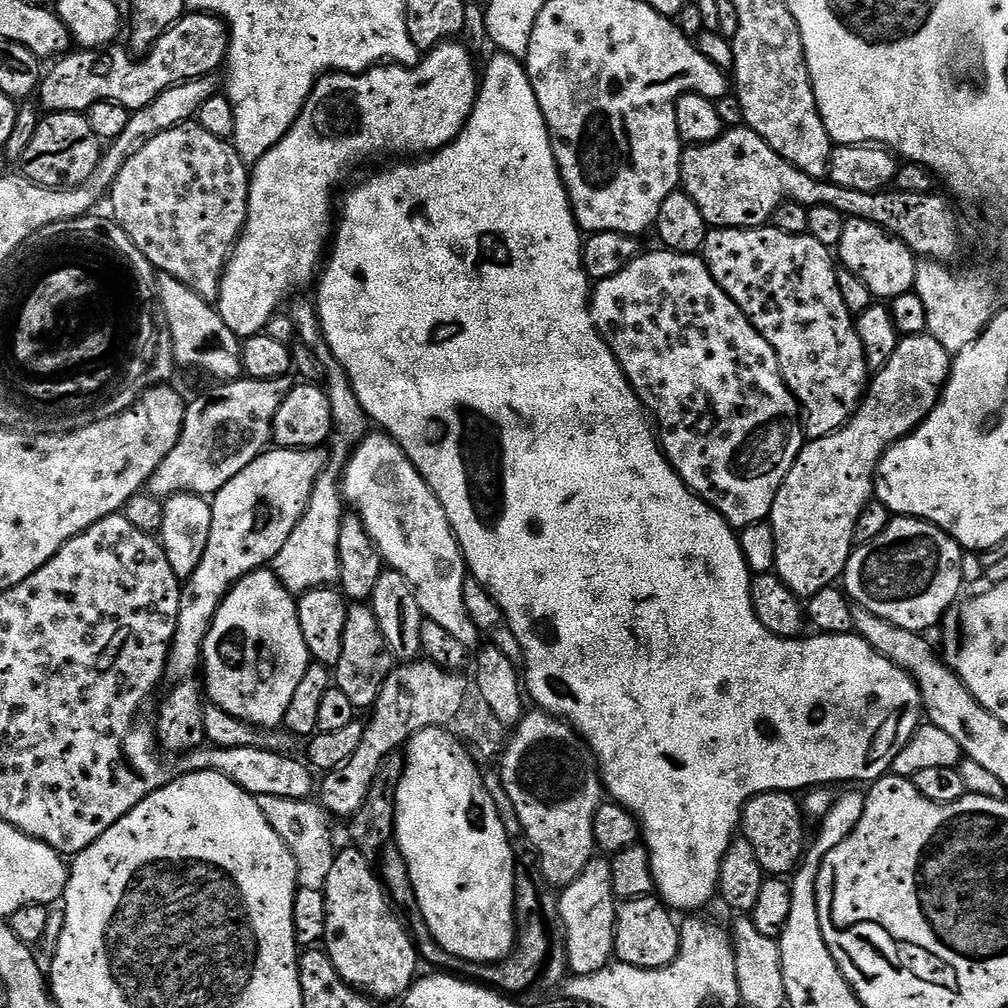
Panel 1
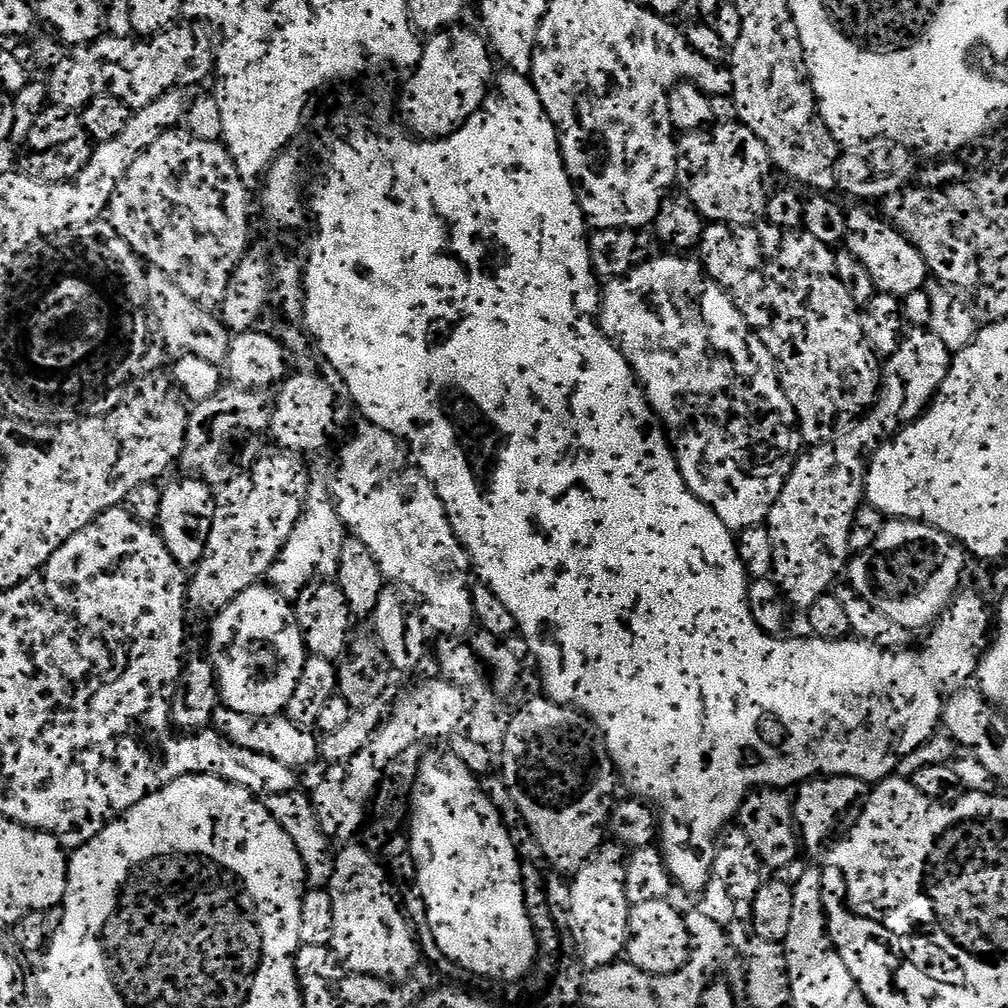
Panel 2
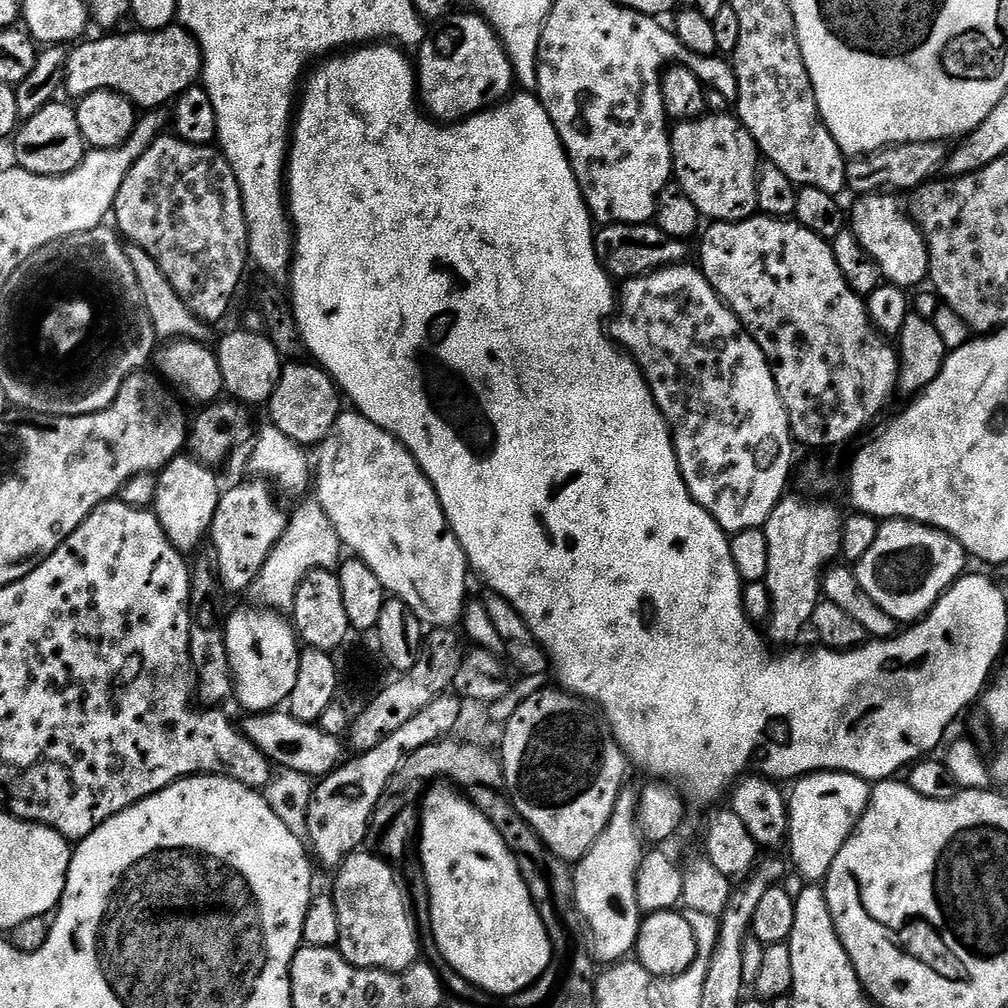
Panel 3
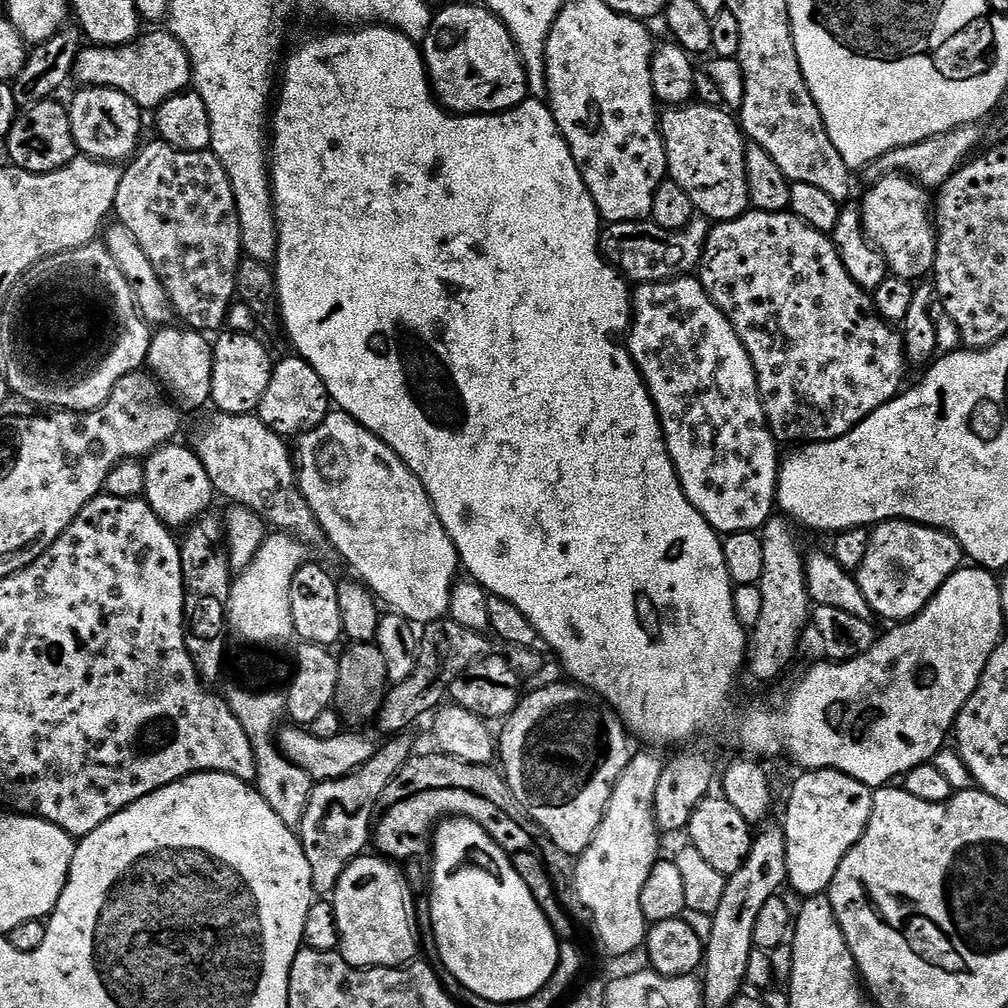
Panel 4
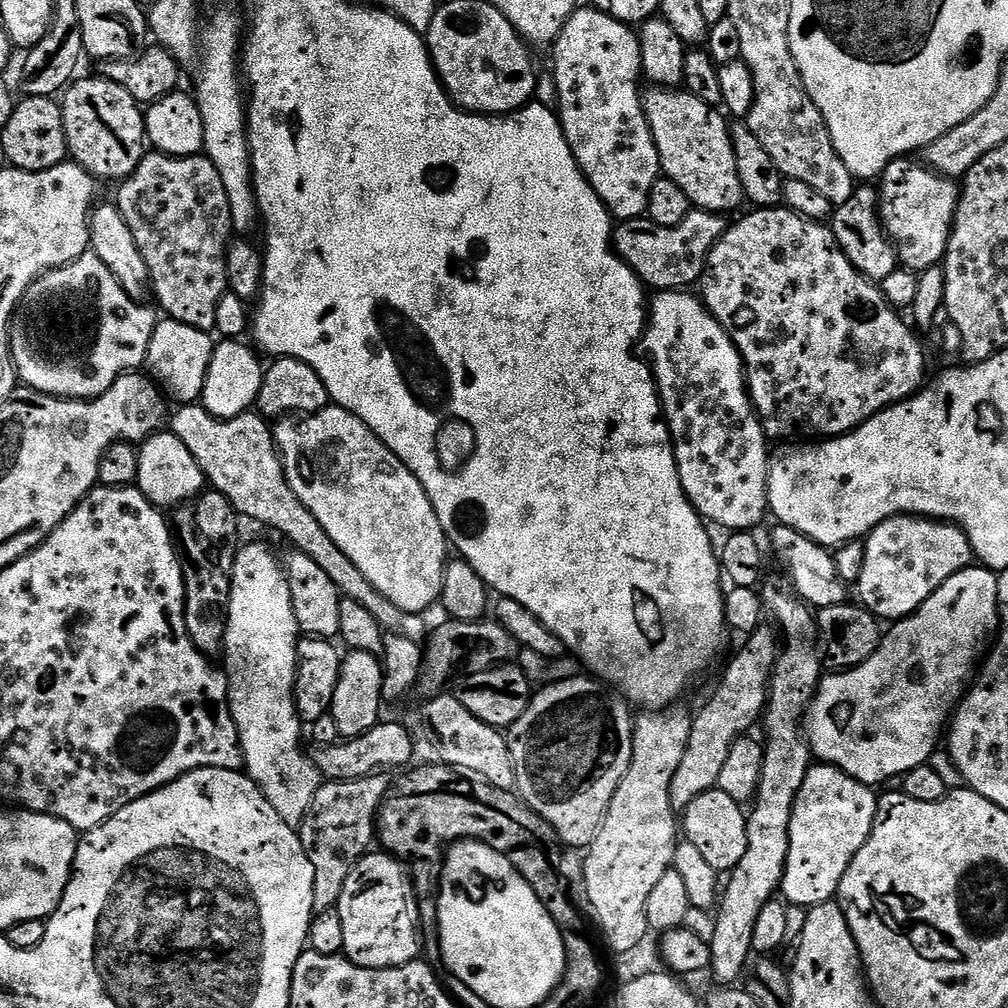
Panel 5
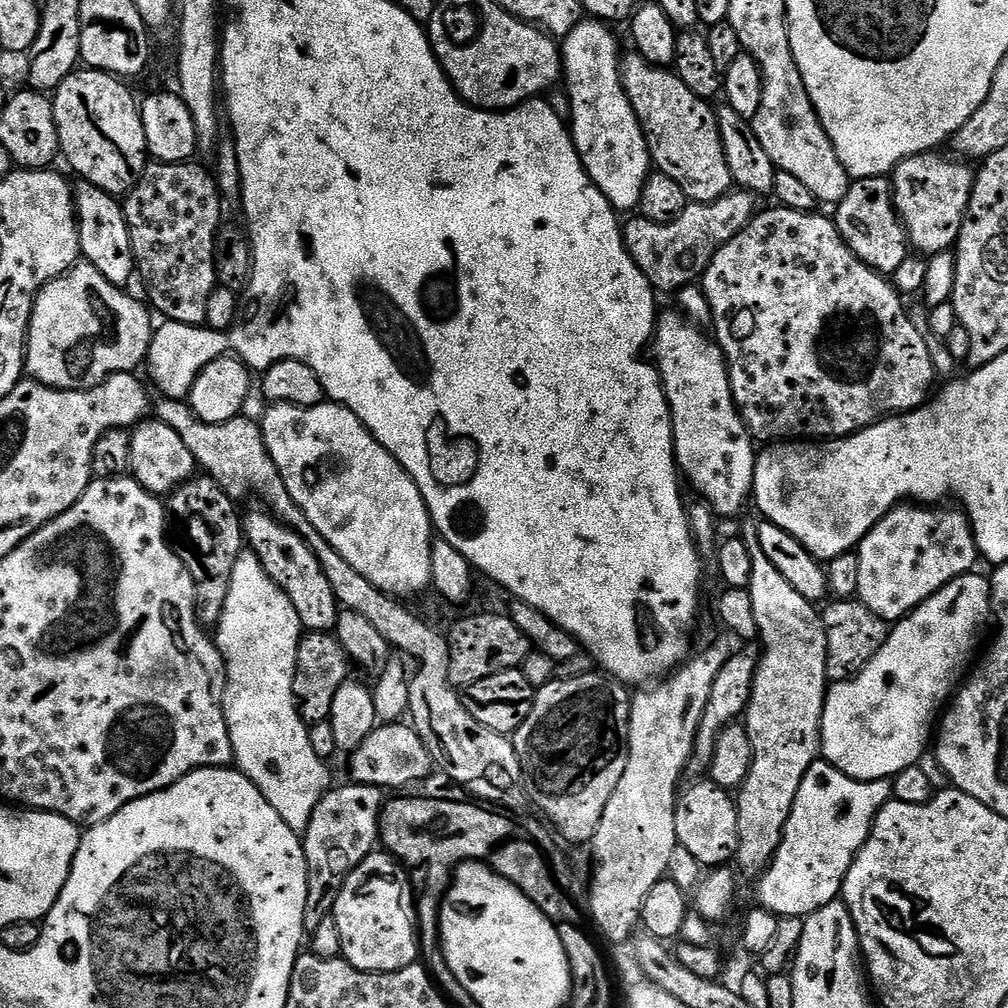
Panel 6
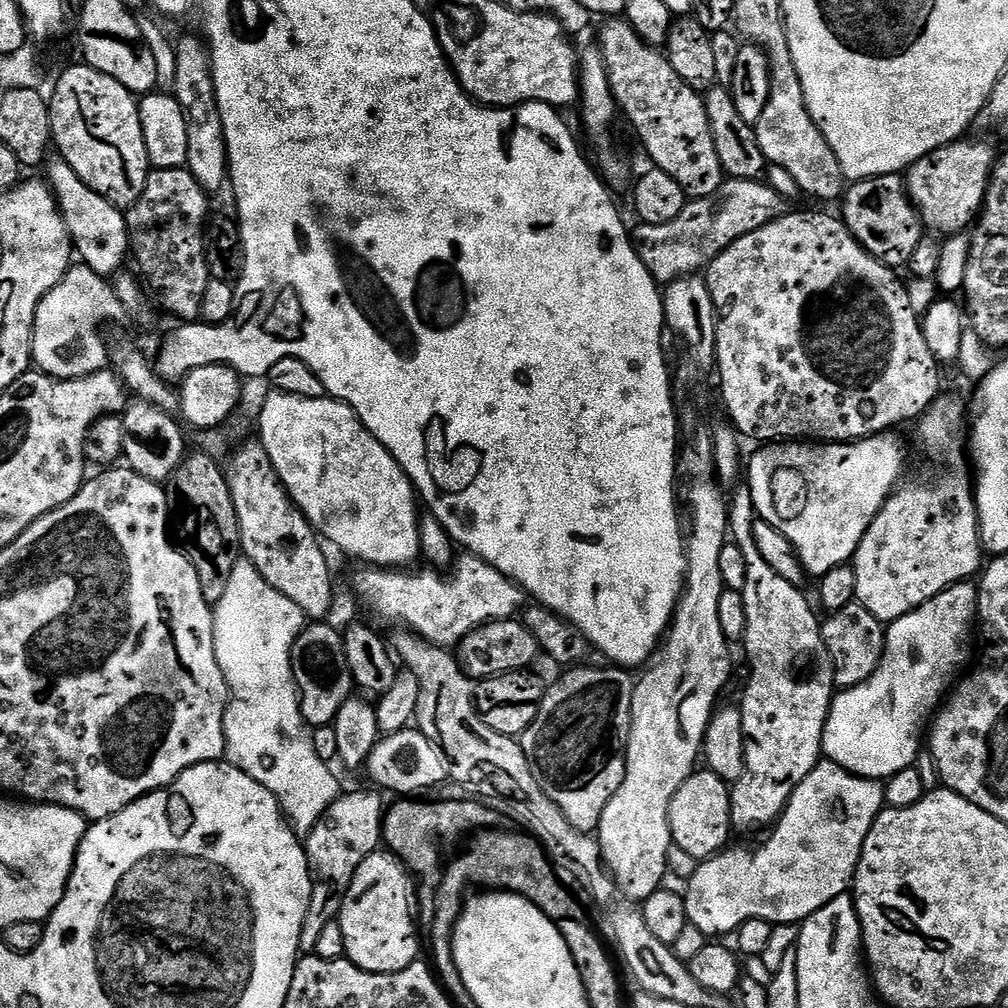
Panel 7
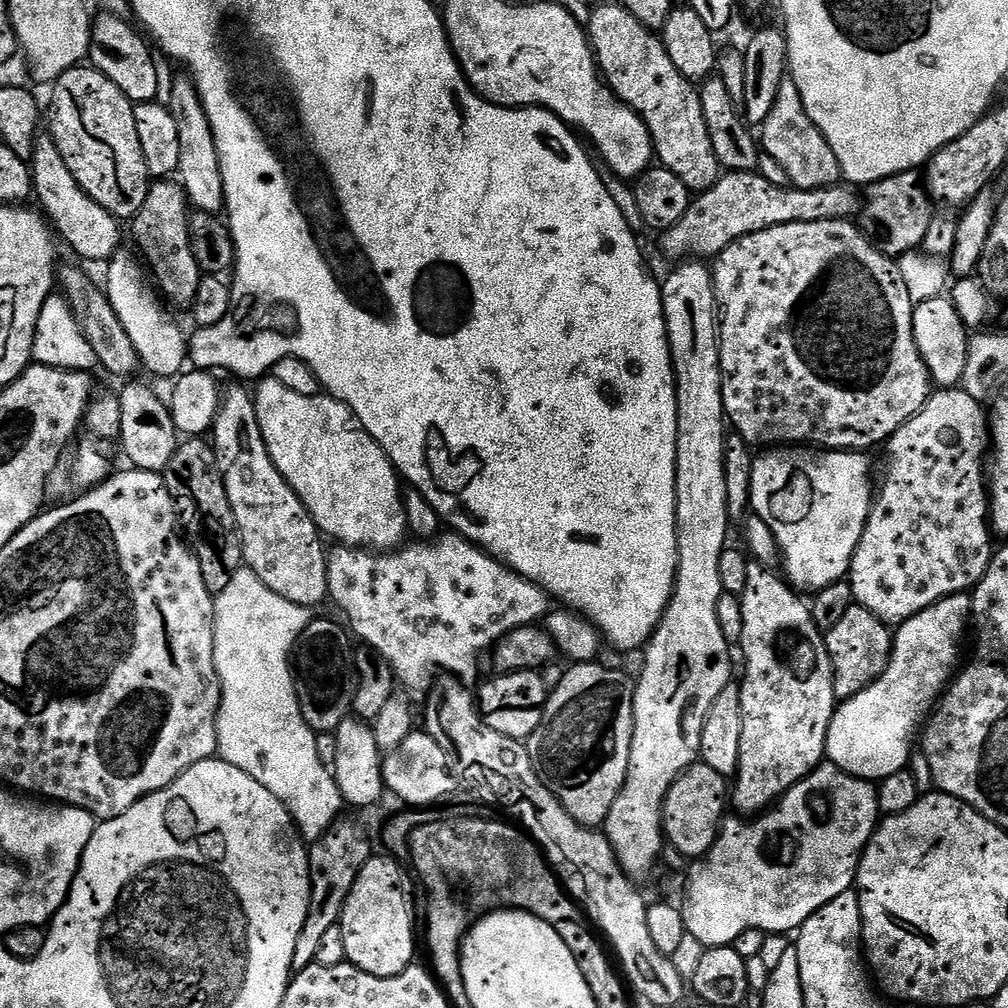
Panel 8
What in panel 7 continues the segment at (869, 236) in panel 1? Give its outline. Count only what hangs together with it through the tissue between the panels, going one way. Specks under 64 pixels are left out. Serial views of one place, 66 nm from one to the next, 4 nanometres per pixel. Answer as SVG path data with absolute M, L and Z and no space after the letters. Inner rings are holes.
M961 138L942 145L938 150L918 158L918 162L906 170L908 197L918 210L925 229L940 238L965 231L977 219L998 159L998 152L986 141L968 139Z

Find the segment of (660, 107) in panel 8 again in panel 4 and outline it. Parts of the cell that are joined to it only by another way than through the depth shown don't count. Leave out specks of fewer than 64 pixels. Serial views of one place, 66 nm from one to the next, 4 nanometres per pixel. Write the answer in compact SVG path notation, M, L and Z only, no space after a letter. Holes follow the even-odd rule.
M689 102L683 106L672 106L659 117L658 131L664 139L668 176L682 190L686 190L690 202L694 202L697 213L712 222L736 220L749 211L748 183L746 182L746 158L744 150L746 137L737 117L723 107L715 108L699 102Z

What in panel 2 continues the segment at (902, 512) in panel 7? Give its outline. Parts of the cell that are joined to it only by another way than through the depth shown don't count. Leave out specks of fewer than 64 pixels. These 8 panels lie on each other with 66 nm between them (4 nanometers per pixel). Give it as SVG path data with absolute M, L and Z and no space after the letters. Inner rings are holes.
M892 518L885 523L882 534L878 534L870 550L862 550L851 557L846 568L846 576L852 579L849 580L850 586L855 592L862 594L862 598L866 598L870 606L882 610L886 618L894 618L898 626L909 630L924 627L927 629L957 595L961 587L960 575L964 572L964 559L966 559L964 549L948 533L939 532L929 524L920 523L919 520Z

